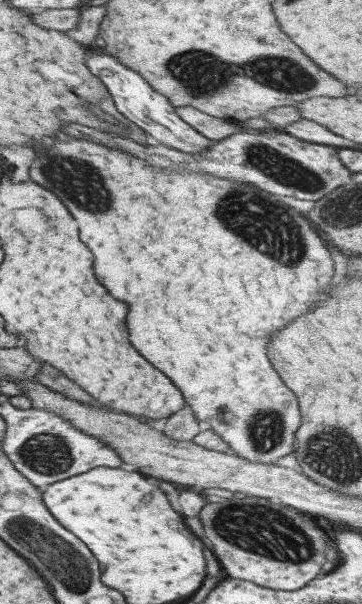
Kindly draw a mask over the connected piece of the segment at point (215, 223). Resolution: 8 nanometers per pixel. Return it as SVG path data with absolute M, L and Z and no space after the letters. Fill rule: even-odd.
M67 140L67 142L55 142L55 148L51 148L57 154L41 154L29 170L31 180L41 184L43 188L55 192L63 204L67 204L69 212L79 224L79 236L81 240L91 248L95 260L107 260L107 262L95 262L95 274L101 284L111 290L117 300L123 300L127 304L169 304L169 306L129 306L133 312L129 312L129 320L137 324L129 324L129 340L137 348L137 352L147 358L155 368L159 368L167 378L173 380L173 384L183 392L185 402L197 410L196 418L201 421L208 421L212 424L212 429L222 438L230 448L230 452L237 456L250 460L251 462L264 462L265 464L275 464L279 458L283 458L293 453L293 440L295 432L301 424L299 418L299 406L295 394L281 382L279 374L273 370L273 364L267 358L267 332L269 340L279 328L285 328L291 320L297 316L313 310L321 300L327 300L325 290L331 286L333 278L333 260L323 244L323 240L311 230L307 216L301 216L291 206L280 201L276 195L271 195L267 191L261 191L260 188L253 187L251 184L237 182L236 180L221 180L213 176L201 176L193 172L183 172L183 170L161 170L155 166L149 166L147 162L123 154L119 150L109 150L105 146L99 146L89 140Z

